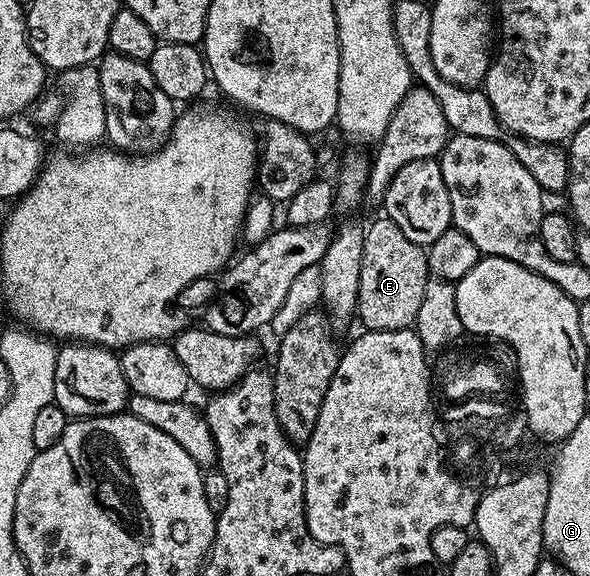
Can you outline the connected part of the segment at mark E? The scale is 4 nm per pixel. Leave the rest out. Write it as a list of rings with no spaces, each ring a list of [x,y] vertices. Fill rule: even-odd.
[[[378,215],[365,229],[363,263],[359,271],[356,320],[365,331],[399,331],[416,322],[423,303],[423,291],[431,274],[428,255],[422,246],[411,243],[390,217]]]

